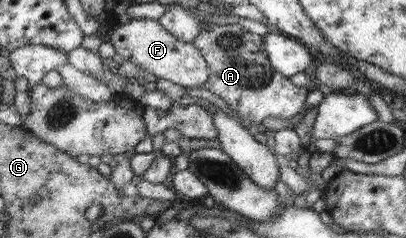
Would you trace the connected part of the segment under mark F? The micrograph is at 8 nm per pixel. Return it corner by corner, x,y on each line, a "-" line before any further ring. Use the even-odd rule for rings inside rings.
131,19
111,32
109,43
124,60
133,62
147,73
151,72
158,79
189,88
197,88
209,80
210,70
201,52
192,43
173,36
157,19

